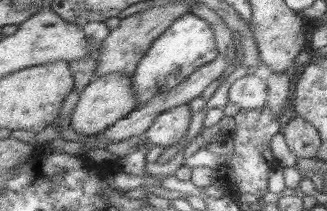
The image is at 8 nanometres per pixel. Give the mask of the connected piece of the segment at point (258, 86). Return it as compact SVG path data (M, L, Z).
M254 74L245 75L238 78L229 88L229 102L237 104L240 110L256 110L267 104L268 89L265 81L265 75Z

